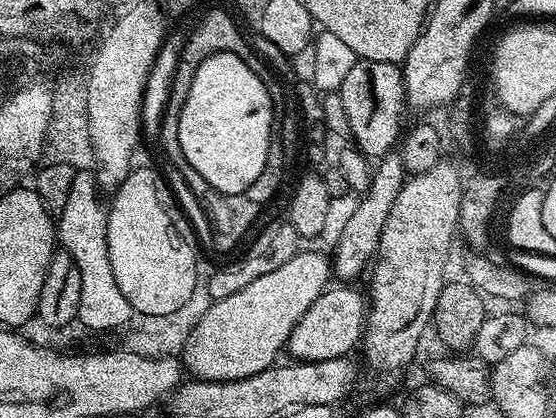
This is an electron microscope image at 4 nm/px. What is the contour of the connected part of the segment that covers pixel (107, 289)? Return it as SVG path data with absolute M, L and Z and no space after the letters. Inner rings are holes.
M75 172L63 214L56 219L56 241L64 252L76 259L76 267L80 270L77 324L104 333L108 329L118 329L121 325L129 326L132 310L128 299L124 299L124 291L120 291L116 283L116 275L112 275L112 259L108 259L108 209L104 204L104 197L102 201L101 195L98 194L98 189L100 190L100 185L93 172Z

